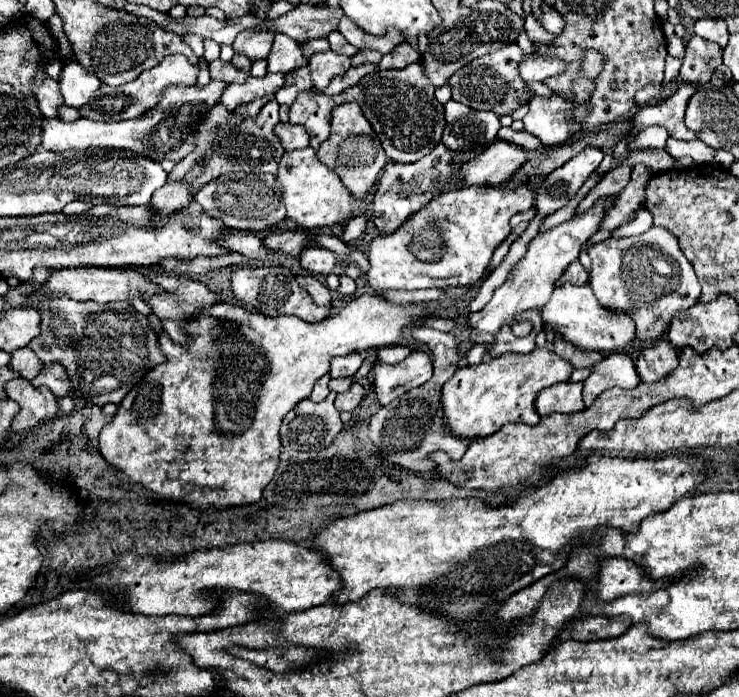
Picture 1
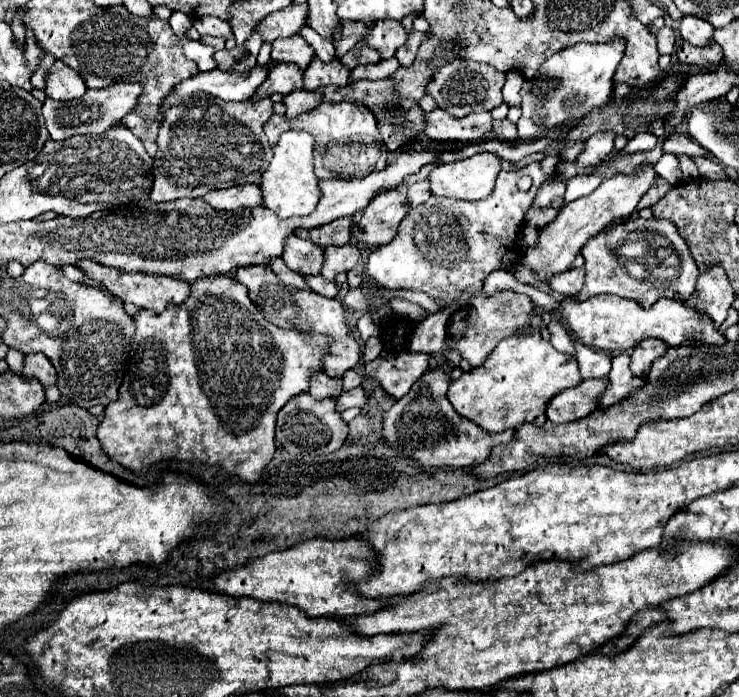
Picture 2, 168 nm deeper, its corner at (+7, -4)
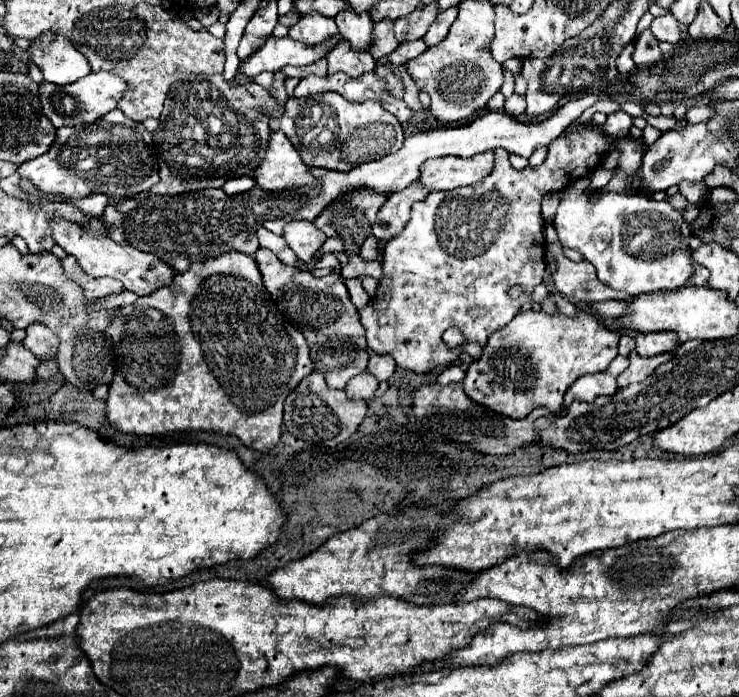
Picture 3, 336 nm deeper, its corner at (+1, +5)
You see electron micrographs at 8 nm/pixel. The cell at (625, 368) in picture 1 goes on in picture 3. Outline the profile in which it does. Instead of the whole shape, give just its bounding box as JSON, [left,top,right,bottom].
[618,351,672,389]

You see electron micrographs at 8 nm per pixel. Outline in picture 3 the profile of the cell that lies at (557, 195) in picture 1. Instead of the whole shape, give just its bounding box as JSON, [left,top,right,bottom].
[604,111,632,139]

